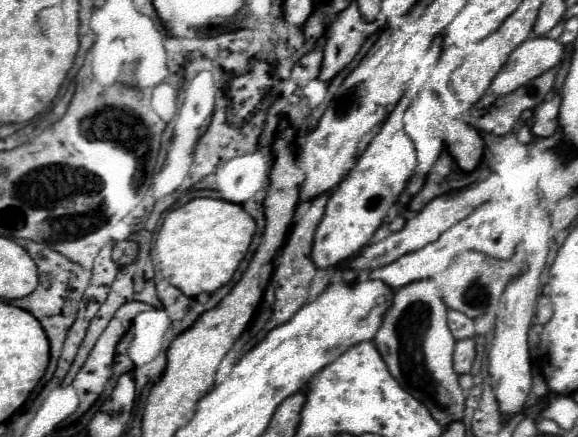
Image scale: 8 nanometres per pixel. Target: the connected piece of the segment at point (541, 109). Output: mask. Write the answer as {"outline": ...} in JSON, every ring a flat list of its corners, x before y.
{"outline":[[554,94,552,100,542,102,534,108,534,124,532,134,534,136,552,136,558,128,558,108,560,108,560,96]]}

